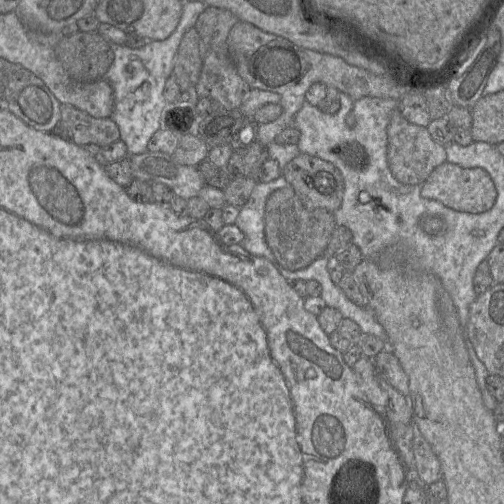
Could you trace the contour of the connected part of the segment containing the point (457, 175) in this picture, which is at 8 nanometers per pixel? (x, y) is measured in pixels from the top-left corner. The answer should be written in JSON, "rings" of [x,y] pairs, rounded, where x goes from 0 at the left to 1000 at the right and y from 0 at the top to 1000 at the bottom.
{"rings":[[[883,319],[835,365],[835,389],[865,397],[885,411],[927,423],[958,423],[976,413],[986,379],[972,347],[954,333],[917,333]]]}

